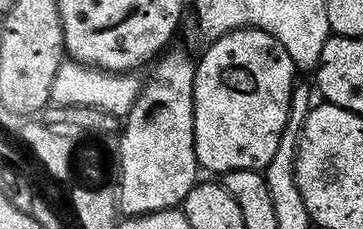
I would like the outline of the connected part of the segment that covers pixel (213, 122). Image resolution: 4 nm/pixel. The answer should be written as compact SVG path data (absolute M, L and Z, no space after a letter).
M235 28L233 32L228 32L224 36L217 36L211 41L212 45L205 50L196 60L196 73L194 74L194 86L192 87L192 97L194 98L194 154L197 165L208 172L223 174L230 170L263 170L274 158L274 150L278 150L278 142L286 130L286 122L290 114L290 102L292 101L292 90L297 83L298 69L295 62L286 54L286 46L278 42L268 32L263 32L260 28Z

